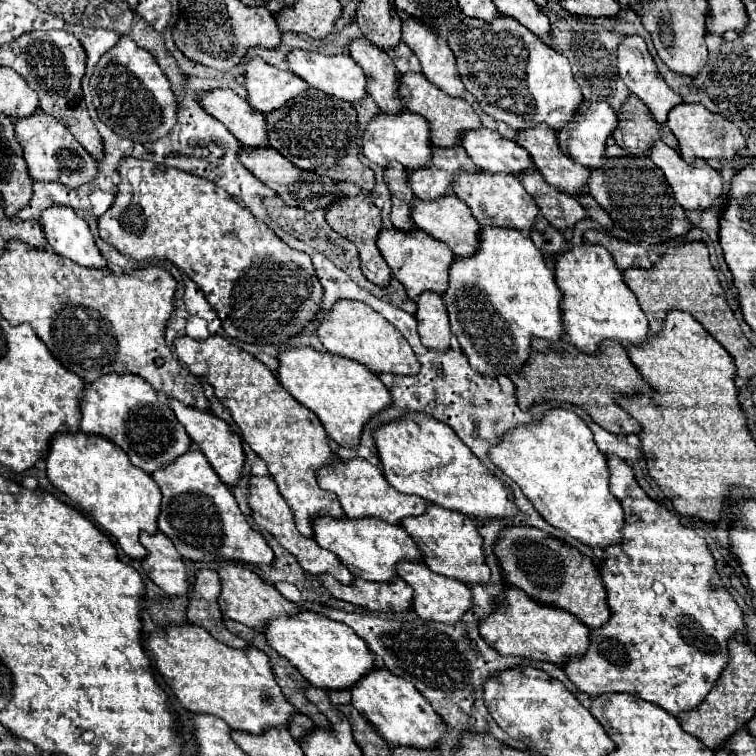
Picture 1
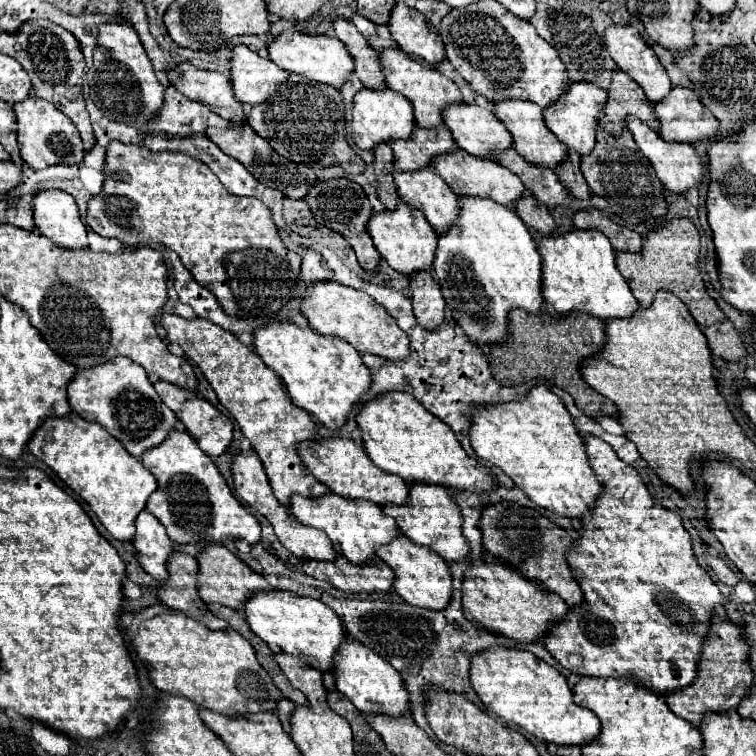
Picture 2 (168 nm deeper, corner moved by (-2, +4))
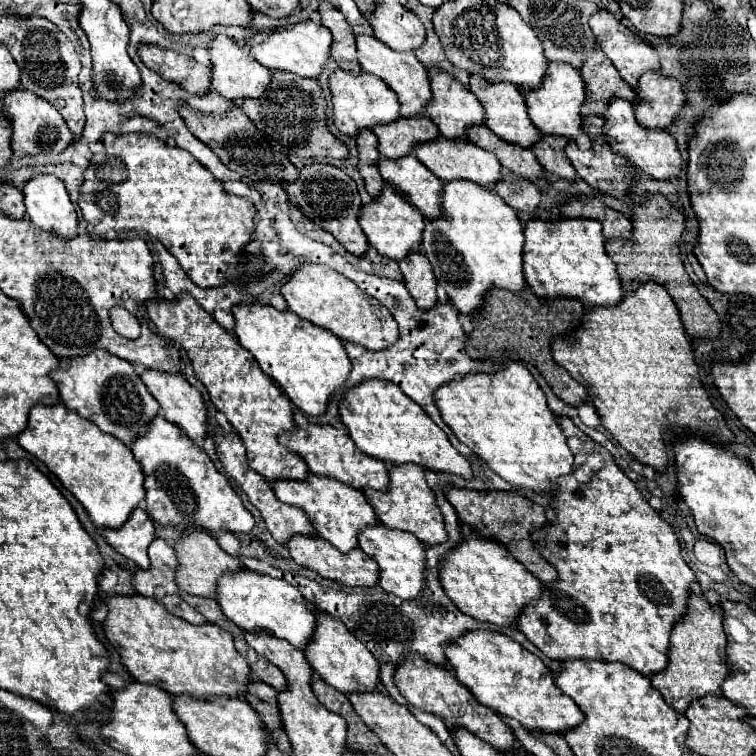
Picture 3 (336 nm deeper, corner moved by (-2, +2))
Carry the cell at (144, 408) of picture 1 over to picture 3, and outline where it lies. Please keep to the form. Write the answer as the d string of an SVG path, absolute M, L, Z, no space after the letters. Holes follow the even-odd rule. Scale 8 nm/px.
M103 351L63 359L59 363L59 369L51 373L51 379L55 381L65 407L93 421L101 431L117 437L129 447L141 435L145 435L149 423L159 415L161 409L157 399L147 391L145 383L141 383L141 377L135 373L133 365L121 357L113 357Z

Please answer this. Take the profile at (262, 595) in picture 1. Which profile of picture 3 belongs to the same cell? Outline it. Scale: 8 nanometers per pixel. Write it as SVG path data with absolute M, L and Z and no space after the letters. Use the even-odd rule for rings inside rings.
M185 531L179 543L175 543L175 551L179 557L179 567L177 567L177 585L181 591L187 591L191 595L199 597L215 597L217 591L217 581L225 573L237 573L241 571L241 563L227 555L217 539L205 531Z

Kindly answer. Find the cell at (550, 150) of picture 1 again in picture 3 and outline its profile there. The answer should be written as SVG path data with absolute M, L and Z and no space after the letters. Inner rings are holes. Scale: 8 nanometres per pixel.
M471 75L471 87L469 91L481 101L483 109L485 109L485 125L503 141L517 145L521 149L531 149L539 139L541 139L541 131L537 131L537 127L533 125L533 121L527 115L527 103L525 97L521 95L521 91L517 87L513 87L511 83L485 83L485 79Z

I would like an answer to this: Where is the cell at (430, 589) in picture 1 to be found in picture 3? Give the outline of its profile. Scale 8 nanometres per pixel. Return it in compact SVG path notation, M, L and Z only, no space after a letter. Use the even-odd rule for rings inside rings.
M383 523L379 525L373 525L373 527L367 527L363 533L361 533L361 539L359 539L359 547L371 557L377 561L379 569L381 569L381 577L379 577L379 585L399 597L399 599L417 599L423 595L423 589L425 589L425 545L413 535L413 533L407 533L407 531L395 531L395 529L387 529Z

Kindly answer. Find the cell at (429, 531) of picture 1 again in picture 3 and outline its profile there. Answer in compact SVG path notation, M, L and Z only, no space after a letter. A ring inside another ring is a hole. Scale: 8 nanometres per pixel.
M391 467L389 469L389 477L391 477L391 485L387 493L375 491L375 489L365 489L365 497L369 499L371 507L375 509L377 517L381 519L381 523L389 529L401 529L401 531L409 531L413 533L421 543L433 547L439 543L445 543L449 539L447 531L445 531L445 521L443 521L443 513L435 501L435 493L429 489L427 481L425 481L425 473L421 471L421 467Z

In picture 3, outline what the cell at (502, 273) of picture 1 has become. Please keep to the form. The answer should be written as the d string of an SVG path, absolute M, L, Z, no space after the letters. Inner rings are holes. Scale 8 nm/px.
M453 181L443 187L443 217L437 221L427 221L423 231L421 249L429 263L433 265L433 273L437 283L447 291L449 301L457 307L459 313L473 317L479 307L483 307L487 295L493 289L505 289L511 293L519 293L527 287L523 277L523 225L517 217L517 211L509 207L497 193L485 191L473 183Z

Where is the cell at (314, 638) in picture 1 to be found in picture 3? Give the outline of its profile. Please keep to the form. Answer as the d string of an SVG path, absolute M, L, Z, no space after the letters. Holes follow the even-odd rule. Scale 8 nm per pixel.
M239 571L229 573L219 579L217 601L227 619L231 619L237 627L249 633L269 633L283 641L289 641L297 649L305 649L313 639L315 629L315 611L305 605L303 595L297 587L289 585L283 579L273 579L269 575L261 575L255 571Z

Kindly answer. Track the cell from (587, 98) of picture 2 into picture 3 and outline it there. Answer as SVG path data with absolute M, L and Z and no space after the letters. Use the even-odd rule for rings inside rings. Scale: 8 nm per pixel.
M551 63L545 81L537 91L523 91L529 117L537 125L537 129L545 135L555 135L555 137L567 137L575 141L581 149L591 147L589 135L583 131L583 117L581 117L581 105L585 101L585 83L581 79L579 71L573 71L573 67L565 67L561 63Z

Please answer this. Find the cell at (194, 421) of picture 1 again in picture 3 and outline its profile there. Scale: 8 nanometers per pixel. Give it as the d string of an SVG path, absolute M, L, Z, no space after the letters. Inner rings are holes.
M145 371L141 375L143 383L147 385L149 393L159 401L161 409L165 411L165 419L179 425L197 445L203 445L205 437L207 437L207 407L203 403L201 393L189 385L189 381L183 375L163 375L163 373L155 373L155 371Z

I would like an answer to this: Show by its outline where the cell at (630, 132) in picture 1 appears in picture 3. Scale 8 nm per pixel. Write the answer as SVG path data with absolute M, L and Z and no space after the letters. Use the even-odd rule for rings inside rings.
M601 49L589 55L589 59L585 59L585 67L581 75L587 91L585 103L581 107L583 115L603 115L613 97L627 99L633 105L639 103L637 91L621 79L619 71L613 67L607 55L603 55Z

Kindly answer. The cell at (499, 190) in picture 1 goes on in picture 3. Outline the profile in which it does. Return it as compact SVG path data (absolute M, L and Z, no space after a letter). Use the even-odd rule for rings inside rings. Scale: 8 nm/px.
M441 135L435 141L417 145L415 155L443 183L449 183L449 181L455 181L455 179L467 179L467 181L473 181L473 183L485 187L485 189L493 189L503 177L503 169L501 169L501 163L497 161L497 157L493 153L487 153L481 147L473 145L471 141L461 141L461 139L451 141L451 139L445 139Z

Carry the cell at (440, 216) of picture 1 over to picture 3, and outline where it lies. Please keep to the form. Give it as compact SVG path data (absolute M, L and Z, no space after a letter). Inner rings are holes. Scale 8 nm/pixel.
M407 155L405 159L379 159L381 177L391 183L397 191L405 195L409 203L413 203L427 219L441 217L441 191L443 181L419 163L415 155Z

